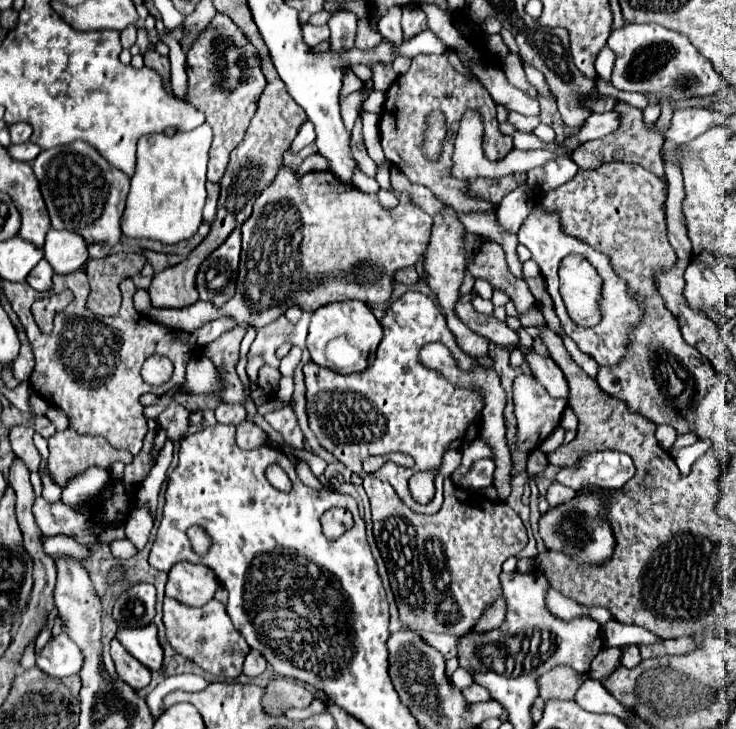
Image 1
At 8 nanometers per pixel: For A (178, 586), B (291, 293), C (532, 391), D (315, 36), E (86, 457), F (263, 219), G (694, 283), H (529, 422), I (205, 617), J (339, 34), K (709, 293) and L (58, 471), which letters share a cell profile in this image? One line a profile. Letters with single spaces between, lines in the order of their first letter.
A
B F
C H
D
E L
G K
I
J

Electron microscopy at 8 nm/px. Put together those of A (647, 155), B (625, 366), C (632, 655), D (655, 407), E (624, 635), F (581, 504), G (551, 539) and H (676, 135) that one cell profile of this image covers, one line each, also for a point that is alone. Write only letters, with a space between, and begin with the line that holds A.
A
B D
C
E
F G
H

